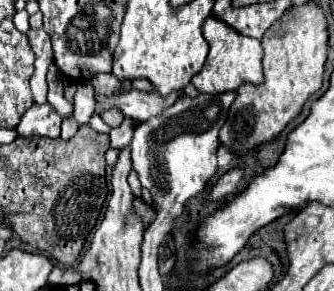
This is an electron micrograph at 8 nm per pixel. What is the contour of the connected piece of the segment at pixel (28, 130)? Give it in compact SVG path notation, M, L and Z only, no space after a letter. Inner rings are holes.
M34 104L20 120L20 136L46 136L52 140L60 137L62 117L48 104Z

